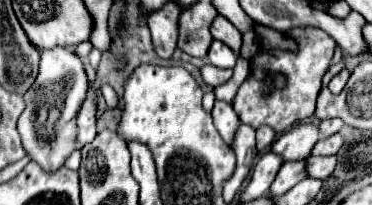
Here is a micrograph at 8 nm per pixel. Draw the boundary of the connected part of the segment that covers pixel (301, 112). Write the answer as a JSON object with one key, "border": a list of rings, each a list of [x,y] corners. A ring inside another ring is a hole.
{"border":[[[311,26],[291,28],[289,32],[285,32],[285,36],[297,42],[297,52],[261,48],[261,52],[251,58],[249,76],[239,86],[239,92],[233,98],[233,110],[237,112],[243,124],[249,124],[253,128],[261,128],[267,124],[267,126],[273,126],[277,134],[313,116],[315,100],[321,90],[321,78],[327,66],[331,64],[331,58],[337,46],[329,34],[325,34],[319,28],[311,28]],[[275,74],[285,76],[283,88],[273,88]]]}

